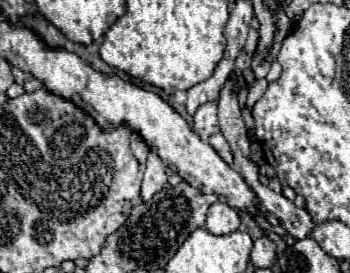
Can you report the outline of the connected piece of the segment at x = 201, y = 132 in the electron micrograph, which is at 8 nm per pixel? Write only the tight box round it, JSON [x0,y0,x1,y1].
[192,102,220,140]

